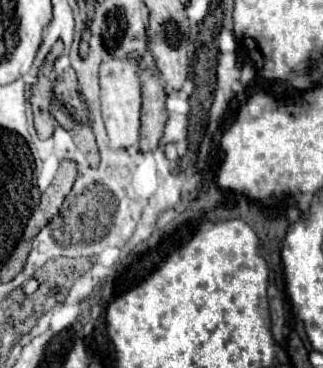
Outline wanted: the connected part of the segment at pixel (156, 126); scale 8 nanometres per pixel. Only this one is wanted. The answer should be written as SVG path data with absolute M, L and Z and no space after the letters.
M149 69L141 73L141 97L141 151L151 151L159 145L167 121L167 111L163 85L159 77Z

